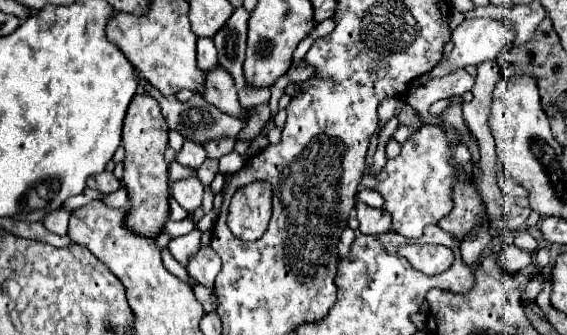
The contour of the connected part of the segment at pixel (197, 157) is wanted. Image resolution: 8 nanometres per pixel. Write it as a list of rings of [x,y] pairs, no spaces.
[[[184,141],[184,147],[182,147],[182,151],[176,155],[176,159],[178,159],[178,163],[184,165],[184,167],[198,169],[198,167],[204,163],[204,159],[206,159],[206,151],[204,151],[204,147],[194,145],[192,141]]]

